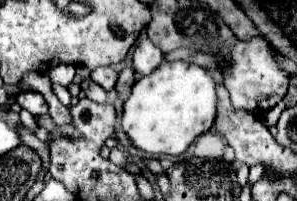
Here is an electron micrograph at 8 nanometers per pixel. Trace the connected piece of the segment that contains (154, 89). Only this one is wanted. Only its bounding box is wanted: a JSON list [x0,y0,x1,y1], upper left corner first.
[121,38,215,156]

